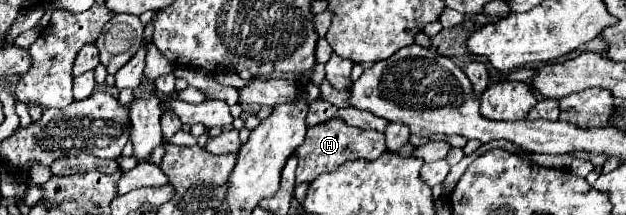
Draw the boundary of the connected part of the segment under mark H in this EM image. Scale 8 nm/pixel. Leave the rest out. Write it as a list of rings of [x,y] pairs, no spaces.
[[[332,119],[326,123],[320,123],[318,127],[310,127],[306,133],[306,141],[294,151],[298,157],[298,169],[296,169],[296,183],[310,183],[324,171],[334,171],[346,161],[356,159],[378,159],[386,151],[384,145],[384,133],[374,130],[362,130],[356,127],[346,127],[340,119]]]

